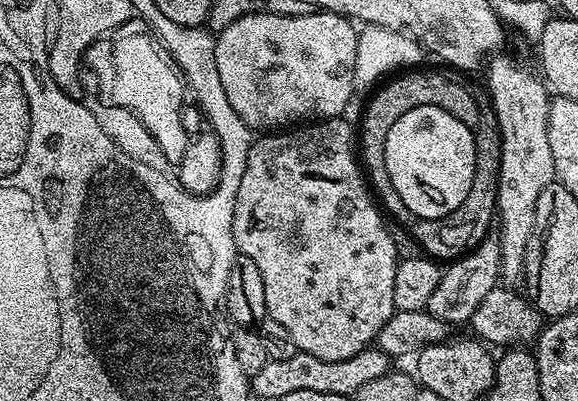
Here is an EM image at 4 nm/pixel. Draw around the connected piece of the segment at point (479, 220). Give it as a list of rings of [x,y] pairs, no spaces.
[[[411,68],[406,72],[396,73],[390,80],[384,81],[366,99],[368,102],[367,107],[363,110],[363,119],[360,120],[359,126],[357,122],[357,150],[361,155],[366,177],[369,179],[370,189],[373,191],[374,197],[381,203],[382,209],[388,215],[391,213],[415,237],[415,242],[423,249],[420,251],[424,255],[435,260],[444,260],[443,258],[454,260],[462,258],[471,250],[476,250],[483,243],[483,239],[488,237],[489,227],[492,223],[487,218],[487,210],[483,210],[483,206],[479,206],[479,202],[471,202],[471,206],[461,206],[459,214],[455,214],[455,218],[447,218],[447,230],[439,230],[439,226],[435,226],[435,218],[418,218],[409,212],[409,208],[405,208],[401,196],[397,196],[397,188],[393,188],[393,184],[387,180],[387,169],[385,168],[385,156],[383,155],[385,136],[389,136],[389,128],[393,128],[397,116],[405,116],[405,112],[409,112],[409,108],[436,106],[449,112],[449,116],[457,116],[457,120],[461,120],[461,124],[472,128],[479,119],[477,116],[479,98],[471,95],[469,87],[462,86],[457,79],[450,78],[449,75],[442,74],[439,70],[423,69]]]

